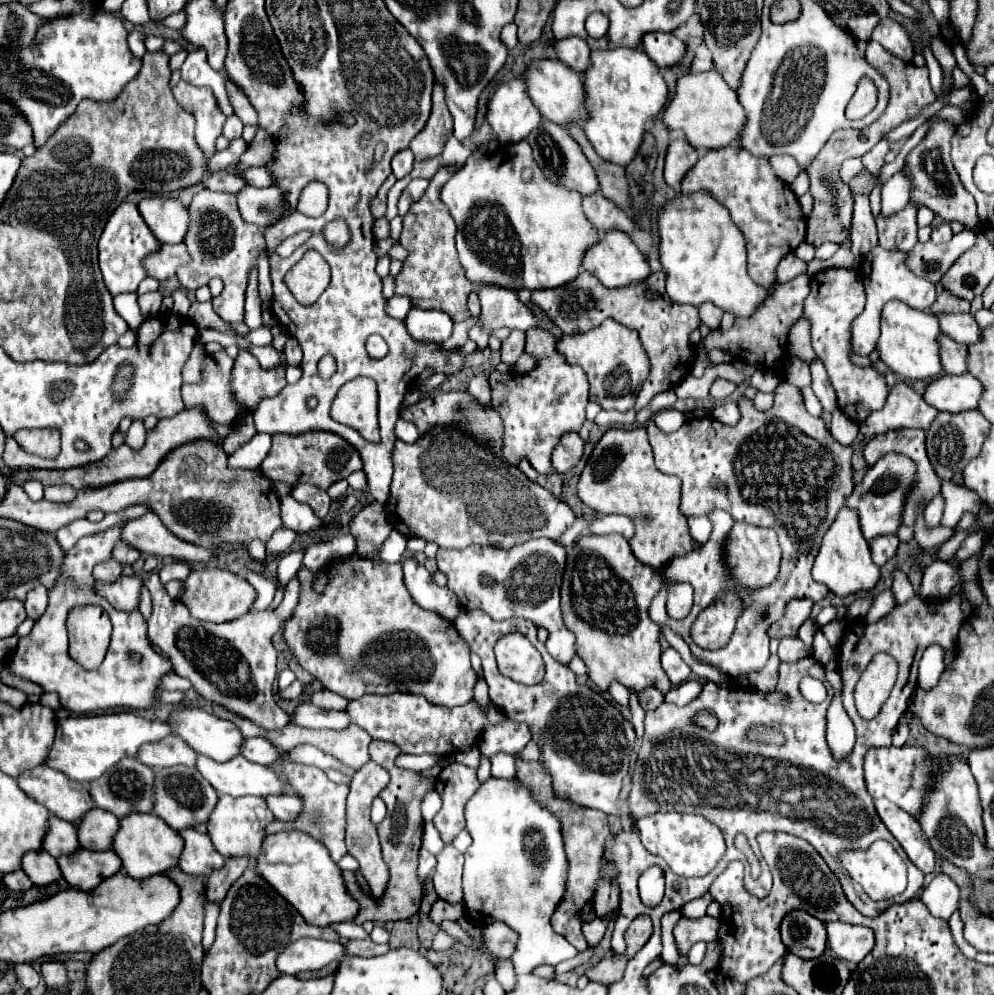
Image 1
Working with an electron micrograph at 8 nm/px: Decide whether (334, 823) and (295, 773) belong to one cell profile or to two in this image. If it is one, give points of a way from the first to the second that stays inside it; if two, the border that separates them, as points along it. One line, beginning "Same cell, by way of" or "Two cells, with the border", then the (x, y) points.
Same cell, by way of (319, 798)

